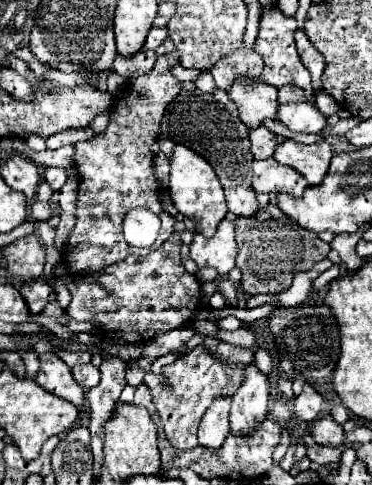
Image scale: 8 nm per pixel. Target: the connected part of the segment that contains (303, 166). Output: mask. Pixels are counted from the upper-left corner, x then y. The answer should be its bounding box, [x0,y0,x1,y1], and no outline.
[274,140,332,186]

